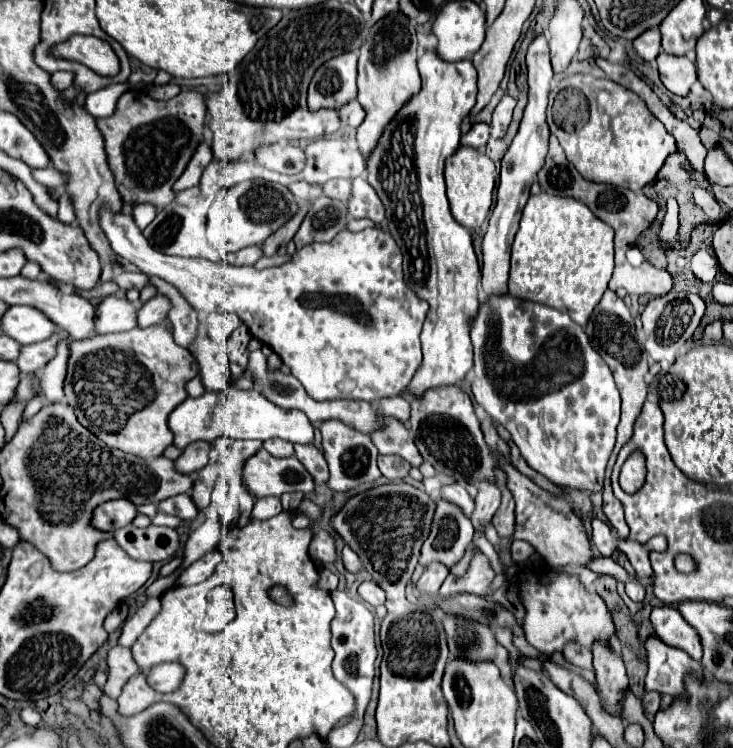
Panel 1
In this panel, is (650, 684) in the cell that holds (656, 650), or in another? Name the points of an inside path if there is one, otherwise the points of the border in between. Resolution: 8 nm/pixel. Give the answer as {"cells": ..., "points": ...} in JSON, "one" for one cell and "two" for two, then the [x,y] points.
{"cells":"one","points":[[654,667]]}

